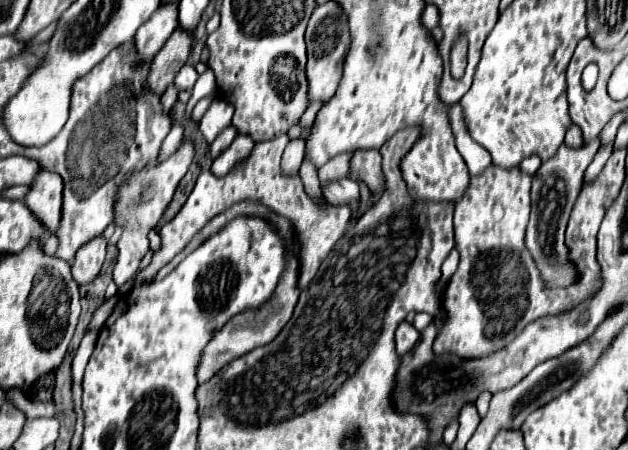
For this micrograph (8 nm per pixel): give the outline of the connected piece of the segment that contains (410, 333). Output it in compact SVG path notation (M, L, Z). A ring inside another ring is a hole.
M401 322L397 326L397 332L395 332L395 342L397 342L397 354L403 356L407 350L411 350L411 346L417 342L419 338L419 332L415 330L413 324L409 322Z

